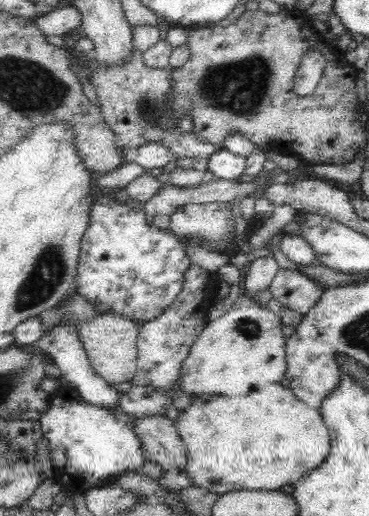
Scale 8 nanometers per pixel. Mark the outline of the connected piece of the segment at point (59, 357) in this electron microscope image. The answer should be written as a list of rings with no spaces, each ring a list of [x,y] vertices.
[[[59,325],[55,330],[55,335],[44,333],[35,345],[51,355],[51,359],[60,369],[60,375],[66,380],[68,388],[74,389],[86,403],[101,408],[118,409],[119,412],[123,411],[123,408],[120,407],[121,394],[114,386],[109,385],[92,370],[87,352],[80,341],[78,329],[79,326]]]

